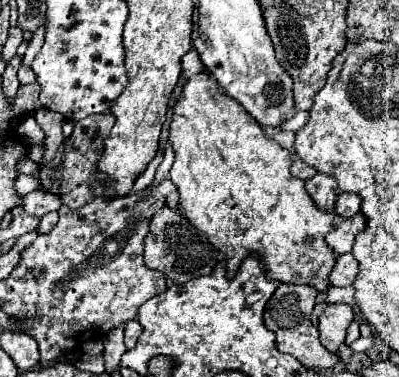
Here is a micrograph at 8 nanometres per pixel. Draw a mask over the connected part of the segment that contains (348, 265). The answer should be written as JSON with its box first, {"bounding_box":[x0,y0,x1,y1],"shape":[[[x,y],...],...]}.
{"bounding_box":[329,253,357,287],"shape":[[[345,253],[345,255],[339,255],[337,257],[337,263],[329,275],[331,279],[331,285],[335,287],[347,287],[353,283],[355,279],[355,273],[357,273],[357,261],[353,259],[351,253]]]}

